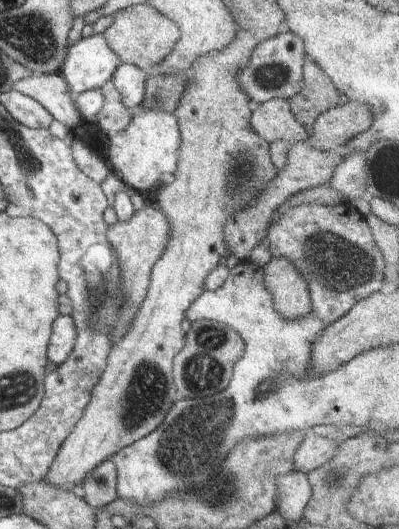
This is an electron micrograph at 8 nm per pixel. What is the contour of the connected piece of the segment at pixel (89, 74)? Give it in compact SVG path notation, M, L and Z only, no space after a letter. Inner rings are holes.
M93 34L68 47L60 74L68 82L72 93L82 93L101 88L109 82L120 62L104 34Z

